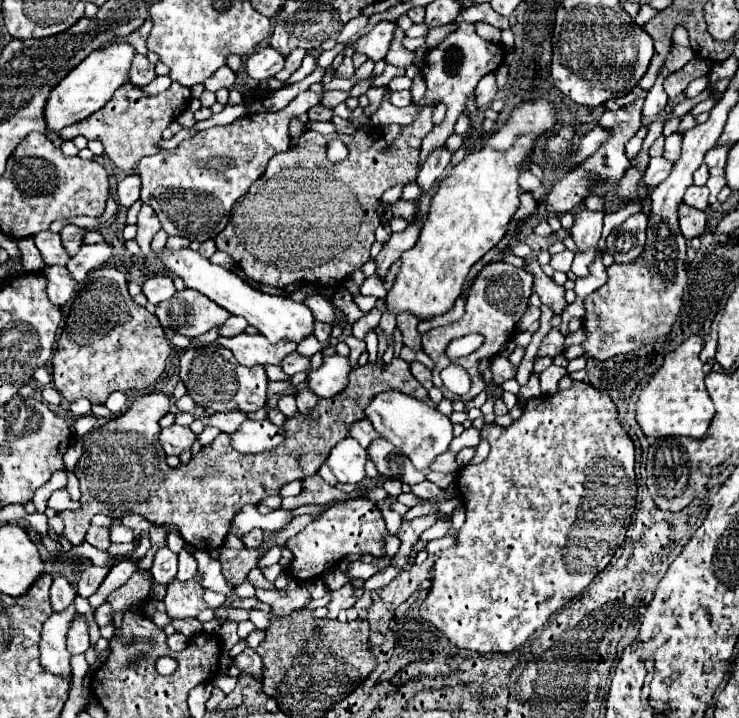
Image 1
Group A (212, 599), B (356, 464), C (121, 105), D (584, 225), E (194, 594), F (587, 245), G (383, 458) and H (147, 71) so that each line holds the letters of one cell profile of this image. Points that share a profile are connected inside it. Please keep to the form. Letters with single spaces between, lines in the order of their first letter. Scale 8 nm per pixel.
A
B
C
D F
E
G
H

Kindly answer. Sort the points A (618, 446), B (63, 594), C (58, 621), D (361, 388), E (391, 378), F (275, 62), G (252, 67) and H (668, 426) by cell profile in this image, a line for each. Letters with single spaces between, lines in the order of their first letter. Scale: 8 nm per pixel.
A
B
C
D E
F G
H

